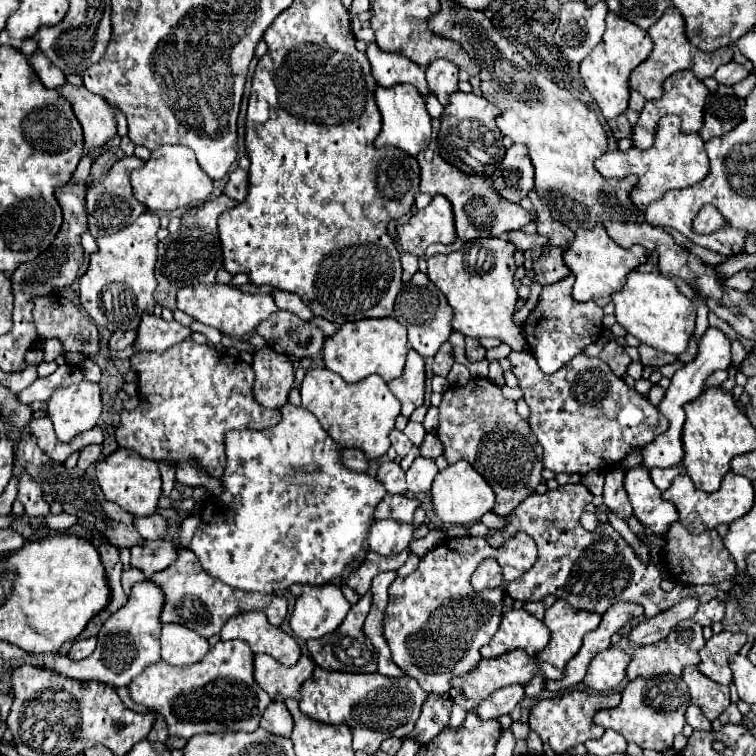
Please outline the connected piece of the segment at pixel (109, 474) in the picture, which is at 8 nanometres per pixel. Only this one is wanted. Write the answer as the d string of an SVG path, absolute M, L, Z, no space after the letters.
M120 447L112 455L108 455L104 461L96 465L96 479L102 487L102 493L108 501L120 505L132 515L152 515L158 507L158 499L162 493L162 481L156 461L144 459L136 455L134 451L128 451Z

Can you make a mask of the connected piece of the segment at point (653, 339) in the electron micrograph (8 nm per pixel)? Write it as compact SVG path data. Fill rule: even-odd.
M630 271L626 275L626 283L620 291L612 295L612 303L616 307L616 321L634 337L638 337L644 345L650 345L658 351L680 355L686 351L688 339L694 333L696 325L696 307L684 297L678 287L662 273L640 273Z

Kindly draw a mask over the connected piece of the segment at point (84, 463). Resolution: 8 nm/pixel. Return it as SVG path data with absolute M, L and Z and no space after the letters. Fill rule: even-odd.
M86 445L80 453L80 459L78 459L78 467L82 471L86 471L92 463L98 463L102 459L102 445Z

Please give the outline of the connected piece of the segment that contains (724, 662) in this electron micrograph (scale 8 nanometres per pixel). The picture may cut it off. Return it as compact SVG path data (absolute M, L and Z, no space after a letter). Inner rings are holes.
M722 631L720 635L712 635L706 645L700 649L700 665L698 669L702 675L708 679L720 683L720 685L730 685L732 683L732 673L728 667L728 659L740 651L740 647L746 643L744 633L730 633Z

